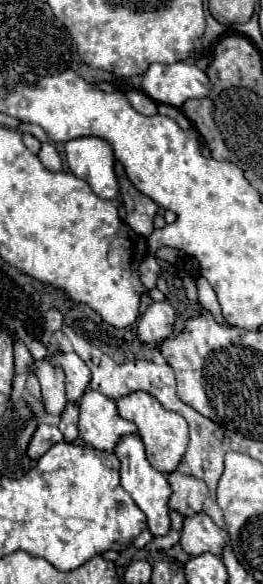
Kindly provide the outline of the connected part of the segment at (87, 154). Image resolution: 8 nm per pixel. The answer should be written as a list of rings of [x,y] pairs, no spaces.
[[[80,137],[66,143],[70,173],[84,179],[102,199],[118,197],[118,181],[114,175],[114,155],[110,145],[98,137]]]

